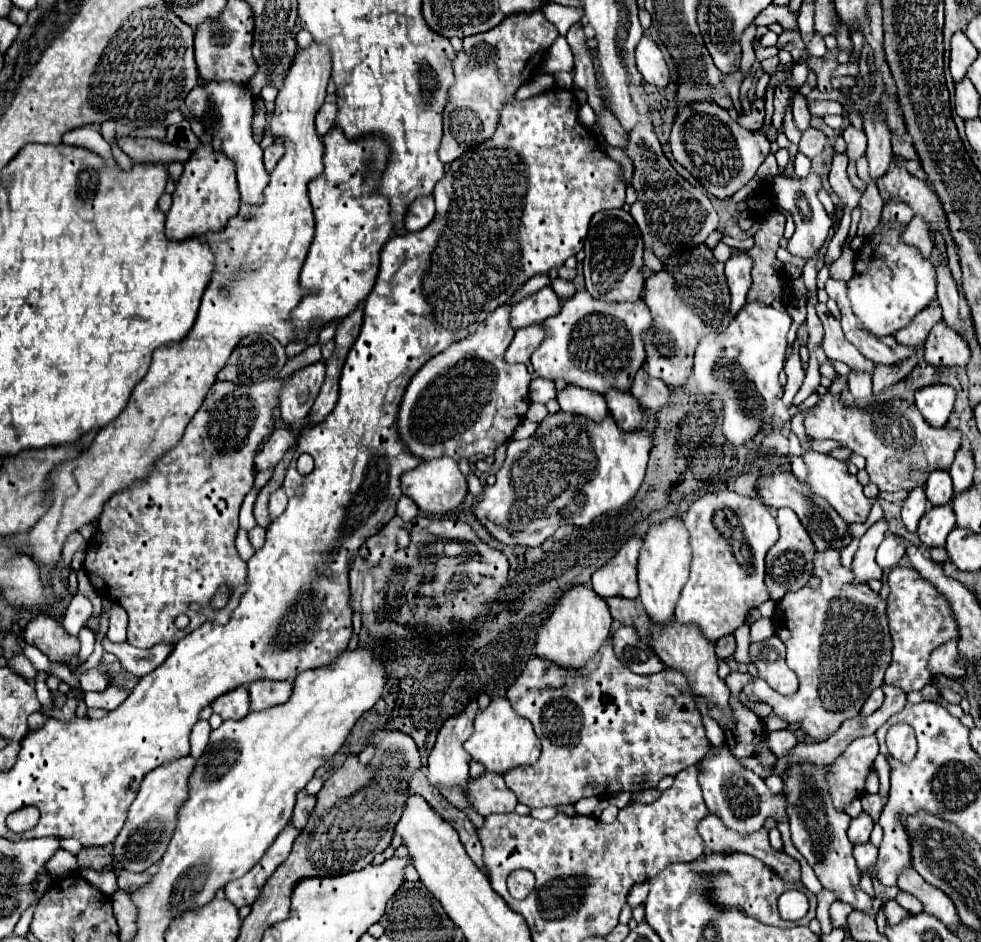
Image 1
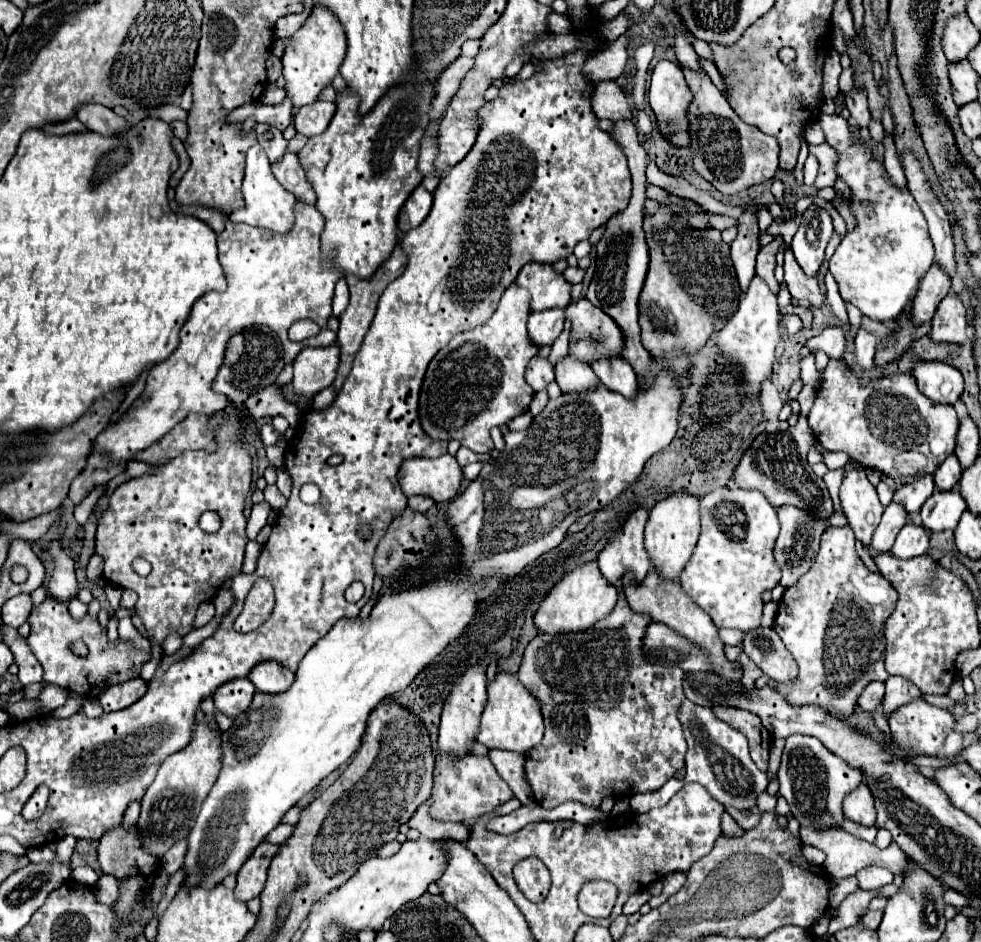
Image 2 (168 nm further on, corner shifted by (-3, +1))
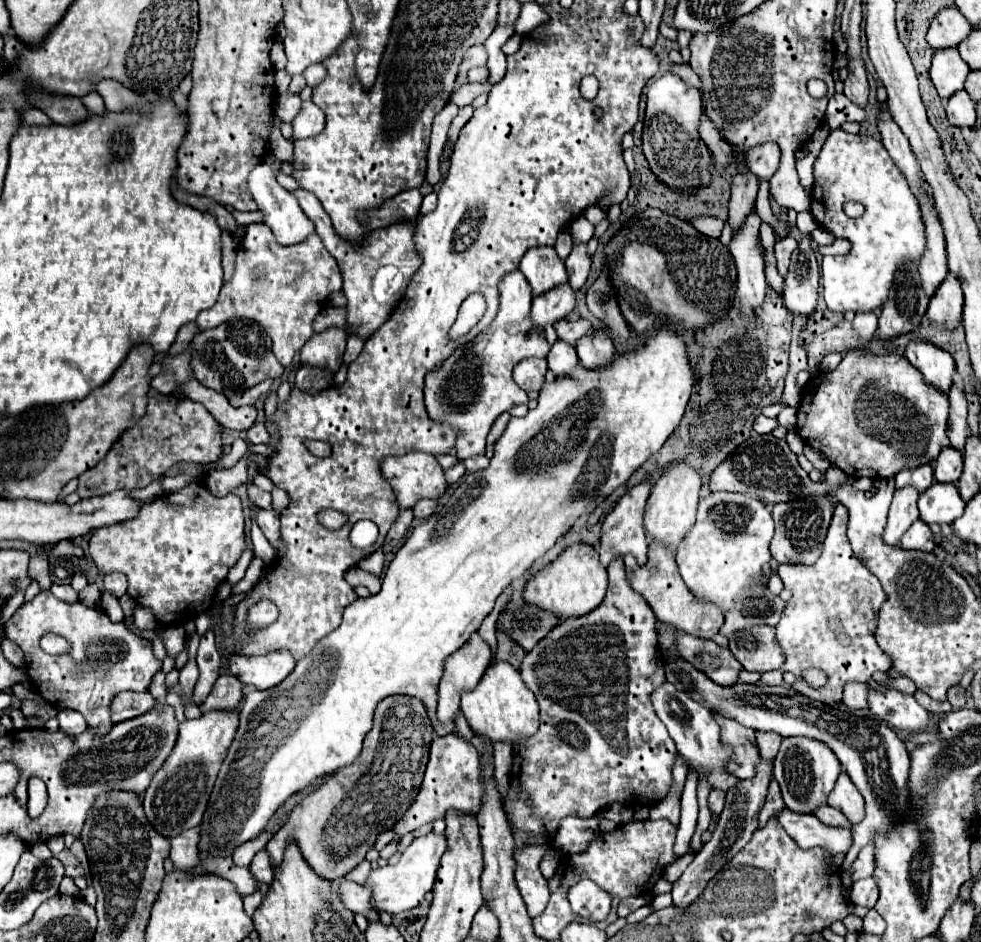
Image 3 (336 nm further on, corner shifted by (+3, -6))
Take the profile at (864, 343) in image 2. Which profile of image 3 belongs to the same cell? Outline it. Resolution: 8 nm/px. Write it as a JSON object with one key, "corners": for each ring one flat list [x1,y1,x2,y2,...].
{"corners":[[866,311,862,315,856,315,852,323,854,323,854,331,858,333,858,337,868,343,872,339,876,327,878,327,878,313,876,311]]}

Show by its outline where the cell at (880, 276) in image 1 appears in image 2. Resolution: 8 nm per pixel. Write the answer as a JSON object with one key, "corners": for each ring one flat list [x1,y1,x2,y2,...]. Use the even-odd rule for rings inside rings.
{"corners":[[820,114,818,124,826,134,826,142,840,154,836,172,852,190,852,210,858,220,856,228,844,236,830,258,830,272,844,300,858,306,864,316,890,324,916,296,920,280,934,262,934,246,924,214,908,190,898,190,890,184,884,166,872,160,870,150,852,138,848,122,842,116],[862,200,870,200,872,208,862,208]]}

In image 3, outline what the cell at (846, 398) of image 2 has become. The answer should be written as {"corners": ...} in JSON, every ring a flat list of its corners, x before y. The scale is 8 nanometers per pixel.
{"corners":[[852,349,844,355,842,363,834,369,834,371,828,371,828,373,818,373,814,375,804,387,802,387,802,403,798,407,798,423,796,423,796,429,798,429,798,435,814,449,820,449,832,465,840,467,846,475,850,477,870,477,870,479,892,479,898,471,902,469,914,469,918,465,924,465,924,463,932,463,938,453,942,451,942,447,948,447,948,437,946,437,946,421,948,421,948,397,946,393,938,391,936,387,930,387,930,383,926,383,922,379,922,373,910,365,910,361,906,357,900,357,900,355,874,355,870,353,868,349]]}

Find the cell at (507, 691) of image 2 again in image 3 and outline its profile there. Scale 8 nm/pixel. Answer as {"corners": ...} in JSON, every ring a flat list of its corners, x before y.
{"corners":[[494,661,482,679,478,681,478,687,474,691,466,691,462,695,462,713,466,715,470,727,488,737,490,741,520,741,538,731,538,701,534,693,526,687,526,683,520,677,520,671,514,669,506,661]]}

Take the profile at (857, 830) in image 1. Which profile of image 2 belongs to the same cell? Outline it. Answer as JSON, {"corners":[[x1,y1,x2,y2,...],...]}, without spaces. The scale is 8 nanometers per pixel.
{"corners":[[860,784,856,792,844,800,844,816,862,826,876,826,876,808,872,792,866,784]]}

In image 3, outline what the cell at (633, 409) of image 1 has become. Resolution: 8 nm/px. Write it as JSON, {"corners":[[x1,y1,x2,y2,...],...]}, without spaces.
{"corners":[[594,329,594,335,586,335,576,343,578,359,586,369,598,369,614,359,614,343,602,329]]}

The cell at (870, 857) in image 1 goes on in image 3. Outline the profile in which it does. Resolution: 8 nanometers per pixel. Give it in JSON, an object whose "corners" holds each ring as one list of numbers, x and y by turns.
{"corners":[[826,805,826,807,818,807,818,811,816,813,812,813,812,815,816,815,818,819,822,819,822,823,826,823,826,825,834,825,834,827,850,827,850,823,848,823,848,819,838,811,838,809,832,809,830,805]]}

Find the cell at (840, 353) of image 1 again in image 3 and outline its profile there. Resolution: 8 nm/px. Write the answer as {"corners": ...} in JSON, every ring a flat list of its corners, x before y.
{"corners":[[786,237,786,239,780,239,776,241,776,259,778,259,778,273,784,277,786,271,788,271,788,265,790,265,790,255,792,251,796,249,796,239,794,237]]}

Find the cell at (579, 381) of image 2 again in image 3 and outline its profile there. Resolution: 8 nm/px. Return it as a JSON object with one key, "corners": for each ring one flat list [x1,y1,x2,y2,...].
{"corners":[[558,339,548,353,548,367,554,371,556,377,566,377,576,365,578,365,576,349,570,347,570,343,562,343,562,339]]}

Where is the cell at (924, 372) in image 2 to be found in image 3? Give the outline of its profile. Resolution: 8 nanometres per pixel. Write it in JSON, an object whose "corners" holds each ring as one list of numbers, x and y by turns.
{"corners":[[916,339,908,343,906,359,924,375,926,383,938,387,942,393,948,393,956,369,954,359,948,351,942,351,924,339]]}

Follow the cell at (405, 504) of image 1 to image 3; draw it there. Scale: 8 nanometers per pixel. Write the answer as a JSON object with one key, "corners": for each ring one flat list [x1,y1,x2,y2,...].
{"corners":[[422,499,422,501,416,503,416,507,412,511,414,511,414,517,426,519,426,517,430,517,436,511,436,507,438,507,438,501,434,501,434,499]]}

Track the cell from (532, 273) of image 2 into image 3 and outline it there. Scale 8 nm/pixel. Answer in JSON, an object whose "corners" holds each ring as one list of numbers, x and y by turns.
{"corners":[[534,247,534,251,528,251,520,261,520,271,526,275,534,297,568,281,564,261,554,247]]}

